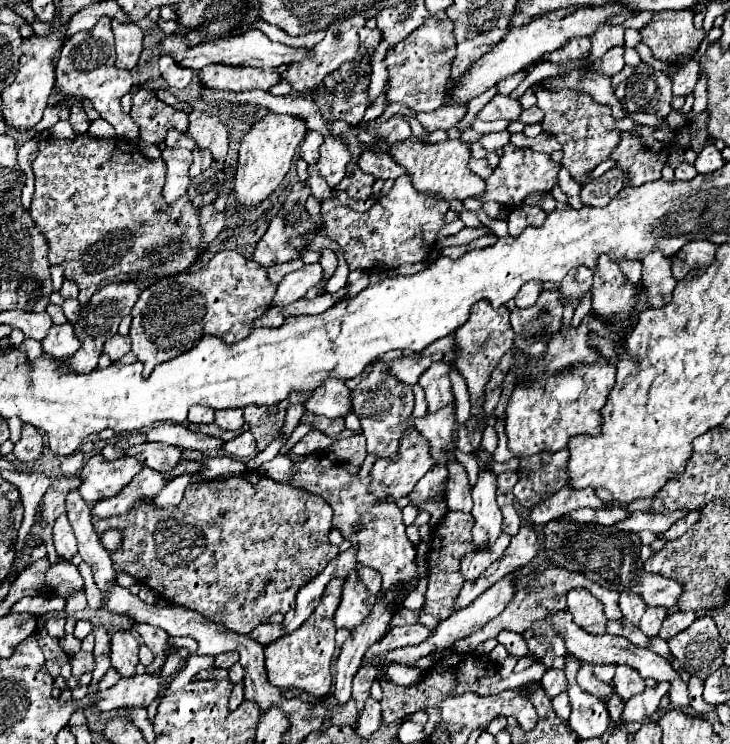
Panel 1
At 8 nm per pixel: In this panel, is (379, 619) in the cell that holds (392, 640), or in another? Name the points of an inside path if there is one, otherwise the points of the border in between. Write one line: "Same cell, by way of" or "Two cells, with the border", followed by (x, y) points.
Two cells, with the border (364, 663), (363, 658), (366, 651), (374, 643), (382, 639), (389, 632), (389, 628)

